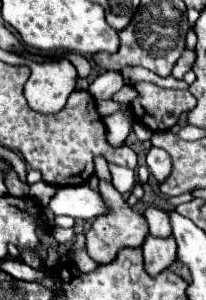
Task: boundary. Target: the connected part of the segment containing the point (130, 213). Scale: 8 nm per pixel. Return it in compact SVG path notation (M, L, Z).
M100 180L100 194L102 194L106 206L108 206L108 212L102 214L102 216L98 216L98 218L94 220L94 224L92 224L92 228L86 232L86 238L88 238L86 250L88 250L88 256L90 256L92 260L96 260L98 264L104 264L104 262L110 262L110 260L116 256L116 252L122 250L122 248L128 248L128 246L142 246L144 238L148 236L148 226L146 226L146 222L144 222L142 214L134 212L134 210L126 204L126 200L122 198L122 194L120 194L110 182Z

